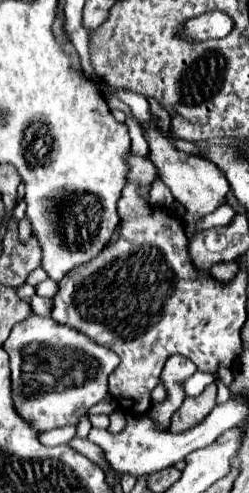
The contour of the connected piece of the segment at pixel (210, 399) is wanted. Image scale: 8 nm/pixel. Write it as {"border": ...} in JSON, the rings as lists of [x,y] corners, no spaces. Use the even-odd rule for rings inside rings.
{"border":[[[208,385],[198,397],[186,397],[182,407],[172,415],[172,433],[182,433],[186,429],[192,429],[194,425],[202,423],[204,417],[214,409],[216,405],[216,385]]]}

